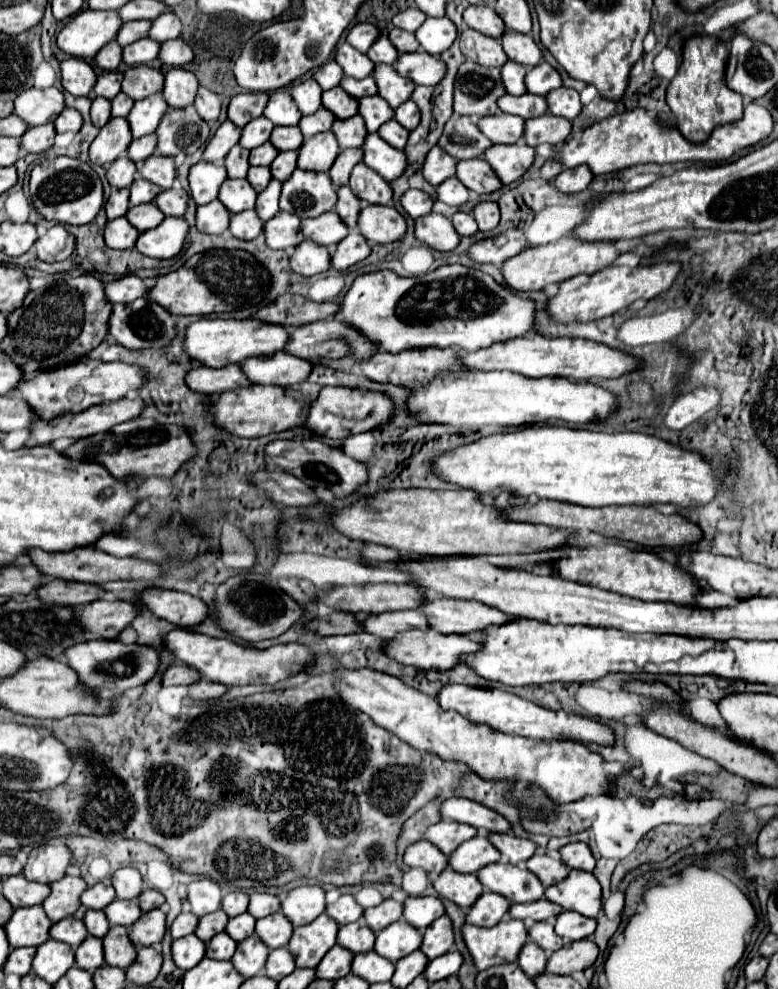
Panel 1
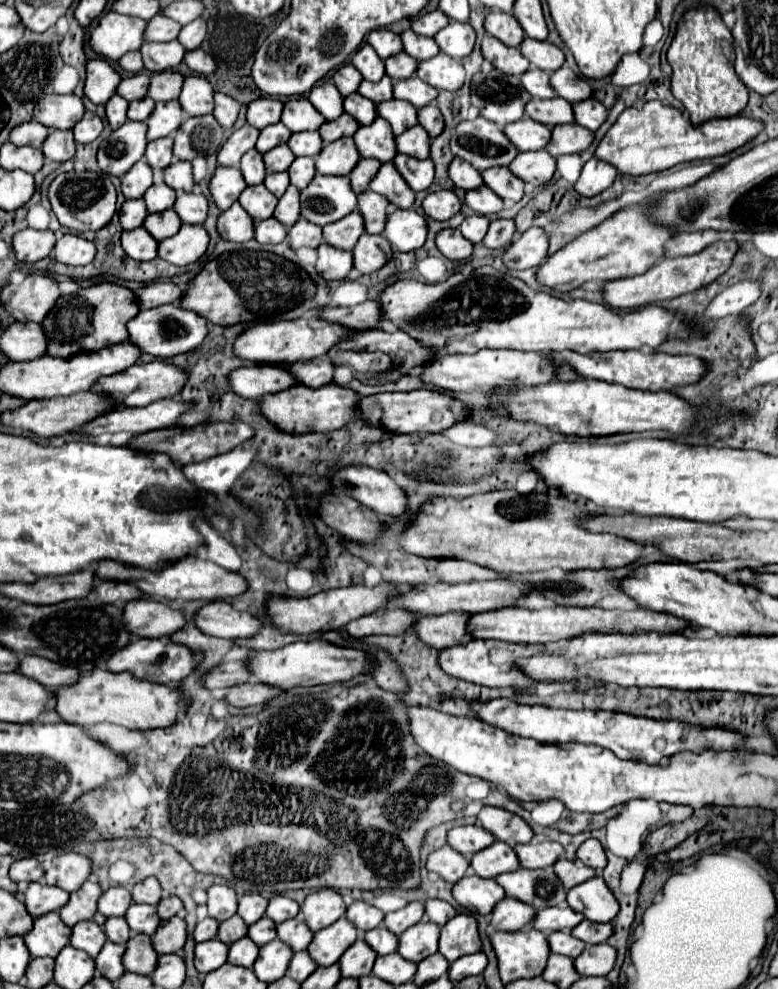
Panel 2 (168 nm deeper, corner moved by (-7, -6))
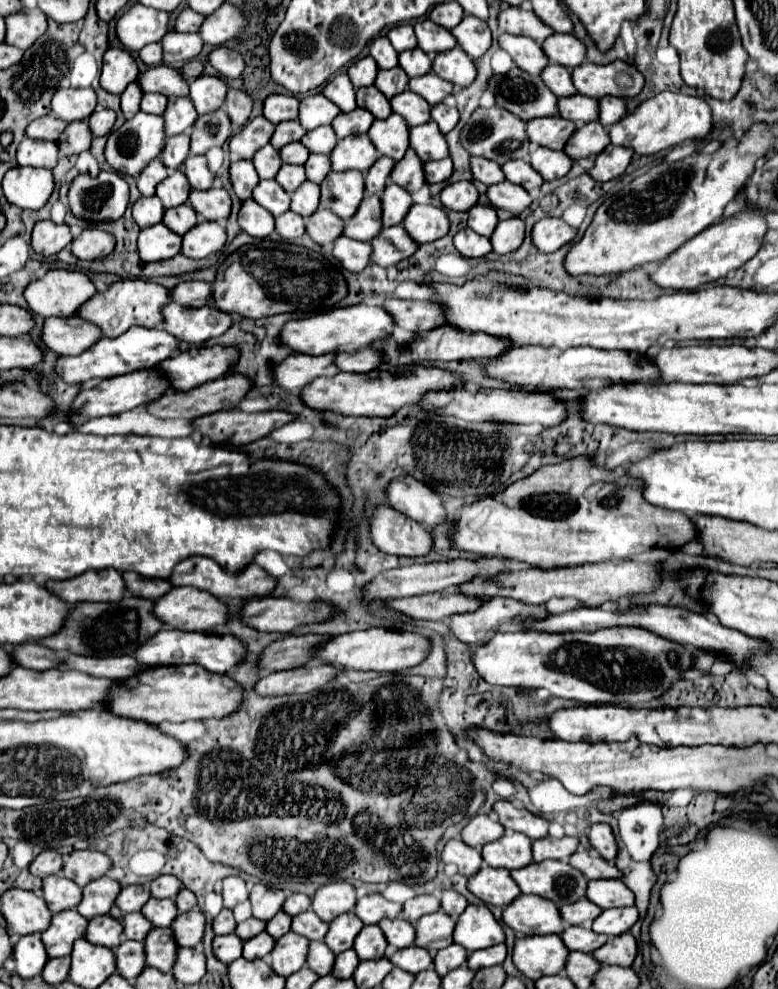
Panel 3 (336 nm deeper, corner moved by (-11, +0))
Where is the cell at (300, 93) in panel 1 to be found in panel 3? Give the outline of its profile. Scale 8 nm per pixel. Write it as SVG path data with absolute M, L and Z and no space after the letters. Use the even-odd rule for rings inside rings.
M345 73L335 75L333 81L329 81L325 85L323 95L327 99L331 99L335 105L339 105L343 113L357 109L357 103L355 103L355 87L353 87L351 79Z

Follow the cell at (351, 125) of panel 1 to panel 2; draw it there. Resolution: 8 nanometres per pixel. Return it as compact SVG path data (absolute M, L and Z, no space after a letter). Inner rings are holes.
M377 117L371 125L361 125L353 139L361 157L373 157L385 163L391 161L391 157L397 153L391 127L381 117Z

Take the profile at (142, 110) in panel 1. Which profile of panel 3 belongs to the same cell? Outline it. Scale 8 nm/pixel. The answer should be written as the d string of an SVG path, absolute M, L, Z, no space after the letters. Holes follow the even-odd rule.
M189 97L169 99L169 105L167 105L163 119L165 119L167 137L173 137L173 135L179 135L179 133L187 131L189 127L193 127L193 123L197 119L197 111L195 111Z

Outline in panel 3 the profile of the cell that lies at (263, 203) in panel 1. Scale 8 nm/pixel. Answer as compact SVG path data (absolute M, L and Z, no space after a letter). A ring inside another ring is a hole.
M307 181L303 183L303 187L299 187L299 191L293 193L293 201L291 201L291 211L309 217L319 209L319 185Z

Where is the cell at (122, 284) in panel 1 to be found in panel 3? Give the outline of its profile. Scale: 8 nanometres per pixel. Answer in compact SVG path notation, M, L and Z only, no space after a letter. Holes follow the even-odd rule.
M203 281L179 283L175 289L171 289L171 297L175 303L183 307L193 307L193 309L203 307L211 299L211 283L203 283Z

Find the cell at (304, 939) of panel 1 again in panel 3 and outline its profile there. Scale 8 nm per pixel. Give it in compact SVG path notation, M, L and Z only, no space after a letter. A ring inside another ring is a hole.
M349 911L349 913L343 913L341 917L331 921L325 941L329 943L331 951L335 955L339 955L353 947L353 941L361 929L363 929L363 921L353 911Z

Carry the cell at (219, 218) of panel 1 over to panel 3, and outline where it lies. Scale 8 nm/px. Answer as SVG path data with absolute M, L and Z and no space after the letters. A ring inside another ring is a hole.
M247 199L239 211L239 225L253 237L267 237L275 231L275 217L253 199Z

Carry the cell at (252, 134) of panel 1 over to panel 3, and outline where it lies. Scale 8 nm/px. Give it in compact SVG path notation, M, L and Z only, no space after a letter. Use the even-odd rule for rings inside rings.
M283 121L275 127L275 135L271 137L271 145L279 151L283 145L293 143L293 141L301 141L301 137L307 131L301 127L299 121Z

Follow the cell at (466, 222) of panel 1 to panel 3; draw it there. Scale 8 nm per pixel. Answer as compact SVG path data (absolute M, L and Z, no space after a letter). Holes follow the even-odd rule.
M475 205L471 211L469 211L469 221L467 221L467 225L475 231L475 233L479 233L479 235L483 235L483 237L491 237L493 235L493 231L495 231L495 227L497 227L497 213L495 213L495 207L491 207L491 205Z

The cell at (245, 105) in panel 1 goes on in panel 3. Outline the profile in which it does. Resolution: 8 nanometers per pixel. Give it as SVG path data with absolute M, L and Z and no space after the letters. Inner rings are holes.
M271 95L265 99L263 115L273 123L279 125L281 121L297 119L299 115L299 99L293 95Z

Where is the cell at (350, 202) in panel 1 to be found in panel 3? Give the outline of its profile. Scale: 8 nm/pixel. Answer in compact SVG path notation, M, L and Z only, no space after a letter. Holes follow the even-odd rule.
M387 183L387 191L383 191L383 227L393 227L403 223L407 211L413 205L411 193L395 183Z

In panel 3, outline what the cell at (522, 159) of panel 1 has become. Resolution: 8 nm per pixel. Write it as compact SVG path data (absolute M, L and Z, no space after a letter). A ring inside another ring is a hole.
M545 147L533 149L531 155L529 155L529 161L543 175L545 181L561 179L573 167L573 159L567 157L563 151L551 151L551 149L545 149Z

